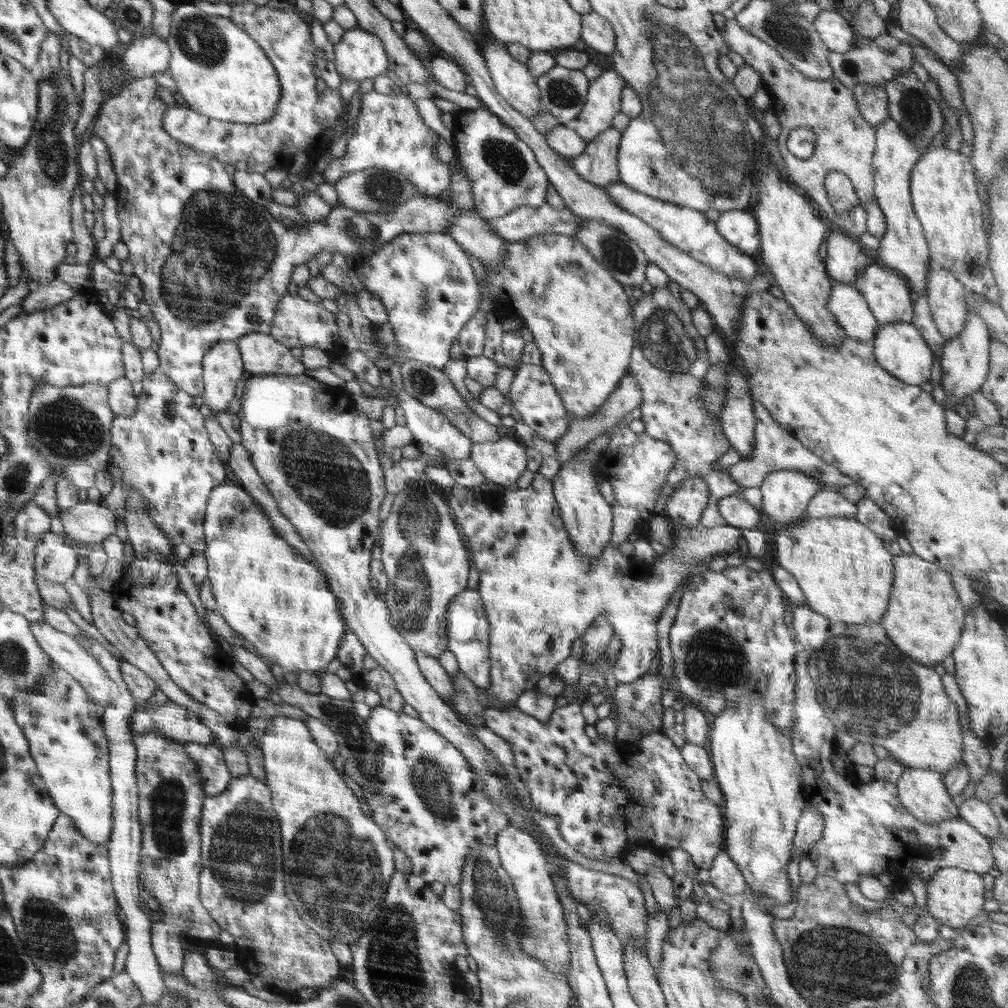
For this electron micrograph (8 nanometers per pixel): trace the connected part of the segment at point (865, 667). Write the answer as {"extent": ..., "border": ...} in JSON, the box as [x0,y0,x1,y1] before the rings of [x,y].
{"extent":[790,604,964,774],"border":[[[807,604],[791,606],[793,620],[790,629],[807,656],[808,672],[816,687],[818,704],[836,730],[854,734],[858,742],[883,746],[904,768],[930,768],[946,774],[964,761],[960,710],[948,698],[941,675],[933,667],[920,664],[900,651],[887,638],[879,623],[842,623],[814,612]]]}

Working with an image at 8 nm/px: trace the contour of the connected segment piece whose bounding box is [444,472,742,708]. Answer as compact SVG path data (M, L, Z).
M539 472L534 474L532 484L530 484L528 488L524 488L524 490L519 489L516 490L516 492L505 492L496 506L488 506L488 504L484 504L482 500L478 500L477 494L472 490L472 488L460 486L458 484L455 484L452 490L445 493L444 498L448 507L452 508L452 512L454 512L454 516L456 516L456 522L460 522L458 528L461 531L461 534L466 536L469 547L475 554L476 568L478 568L479 572L479 585L477 591L480 593L486 616L488 616L489 619L489 657L491 662L490 686L488 686L486 690L478 692L478 699L480 699L480 703L485 707L496 708L498 703L515 701L524 691L537 690L537 681L539 681L542 676L557 674L558 664L564 661L566 657L570 657L573 642L583 637L587 632L587 628L592 624L592 622L594 622L594 620L596 620L596 618L604 618L604 620L612 626L613 634L616 637L620 637L620 640L622 641L620 654L618 654L614 662L613 676L616 677L616 680L619 683L630 683L630 681L634 681L643 674L646 674L650 668L651 662L654 660L654 656L659 652L657 640L658 628L656 627L656 624L658 624L660 614L662 614L664 608L668 606L672 594L678 590L678 586L686 584L688 578L705 565L706 557L711 555L715 557L717 554L724 554L724 552L729 554L736 553L738 548L740 548L740 537L742 537L738 527L732 525L727 524L723 527L708 528L700 525L698 522L692 527L686 527L686 525L680 525L676 523L674 519L666 517L670 522L670 528L672 528L674 545L672 545L672 549L668 549L668 551L662 553L662 561L654 565L654 568L652 568L654 576L652 576L650 580L644 578L644 582L638 582L638 590L634 590L634 576L632 576L628 570L626 570L626 572L620 570L620 572L614 574L615 546L612 545L610 541L608 541L608 545L602 549L600 557L590 559L590 557L584 557L584 555L580 557L580 555L578 555L578 550L574 547L574 543L570 541L570 534L568 534L568 531L564 528L564 521L562 521L562 517L560 516L560 507L553 494L553 483Z

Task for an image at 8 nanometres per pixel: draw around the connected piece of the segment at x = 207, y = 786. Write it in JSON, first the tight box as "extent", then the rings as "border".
{"extent":[178,741,232,796],"border":[[[178,741],[188,757],[198,765],[202,789],[206,796],[216,796],[224,792],[232,780],[232,774],[224,762],[223,747],[218,744],[188,743]]]}

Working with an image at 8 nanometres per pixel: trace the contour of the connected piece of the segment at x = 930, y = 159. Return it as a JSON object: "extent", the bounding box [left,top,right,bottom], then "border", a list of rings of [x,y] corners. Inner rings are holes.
{"extent":[910,147,1000,302],"border":[[[933,147],[914,165],[910,176],[912,206],[927,240],[930,257],[964,284],[966,290],[998,302],[1000,290],[988,262],[988,242],[983,228],[983,202],[978,195],[974,165],[959,151]]]}

